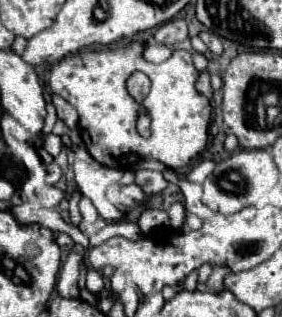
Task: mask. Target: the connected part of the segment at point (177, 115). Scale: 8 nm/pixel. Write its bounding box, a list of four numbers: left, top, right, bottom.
[50,41,210,169]

